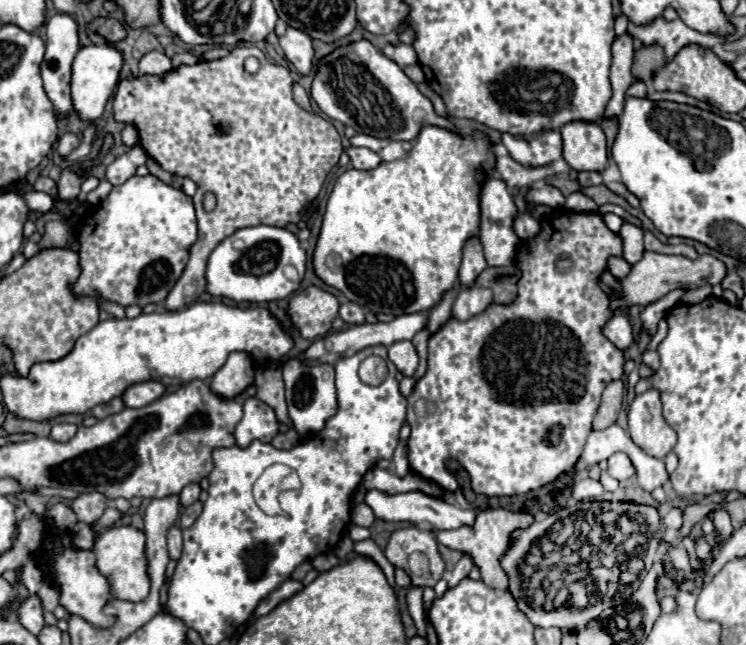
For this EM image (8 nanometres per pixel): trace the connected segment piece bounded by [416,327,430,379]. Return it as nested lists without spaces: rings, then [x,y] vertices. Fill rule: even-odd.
[[[424,327],[416,333],[416,347],[418,347],[418,355],[420,355],[420,367],[416,371],[416,379],[420,379],[426,371],[426,343],[428,343],[428,337],[430,337],[428,327]]]

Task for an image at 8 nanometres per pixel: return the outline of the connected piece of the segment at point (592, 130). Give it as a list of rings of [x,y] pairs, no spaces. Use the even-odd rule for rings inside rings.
[[[572,121],[566,123],[560,133],[564,139],[564,161],[574,171],[602,173],[608,169],[606,135],[600,125]]]

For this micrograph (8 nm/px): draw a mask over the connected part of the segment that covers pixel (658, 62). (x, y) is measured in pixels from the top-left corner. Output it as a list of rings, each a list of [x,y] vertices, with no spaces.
[[[644,45],[634,55],[632,75],[642,79],[642,81],[650,81],[654,71],[658,67],[662,67],[664,63],[666,63],[666,55],[664,55],[664,49],[660,45]]]

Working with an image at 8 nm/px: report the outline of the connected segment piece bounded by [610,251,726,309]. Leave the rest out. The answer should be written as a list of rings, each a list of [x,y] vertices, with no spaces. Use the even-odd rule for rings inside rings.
[[[644,253],[640,263],[632,265],[632,275],[628,275],[628,279],[620,279],[624,293],[612,293],[610,301],[612,301],[612,309],[616,307],[626,307],[626,305],[648,305],[654,303],[658,299],[662,299],[666,293],[670,293],[672,289],[696,289],[702,285],[718,285],[726,275],[726,265],[718,259],[714,259],[712,255],[702,255],[696,261],[690,261],[682,255],[660,255],[660,253]]]

